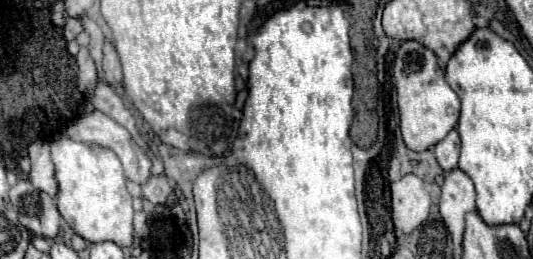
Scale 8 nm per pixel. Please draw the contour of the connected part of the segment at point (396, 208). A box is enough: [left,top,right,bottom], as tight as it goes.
[391,175,431,233]

